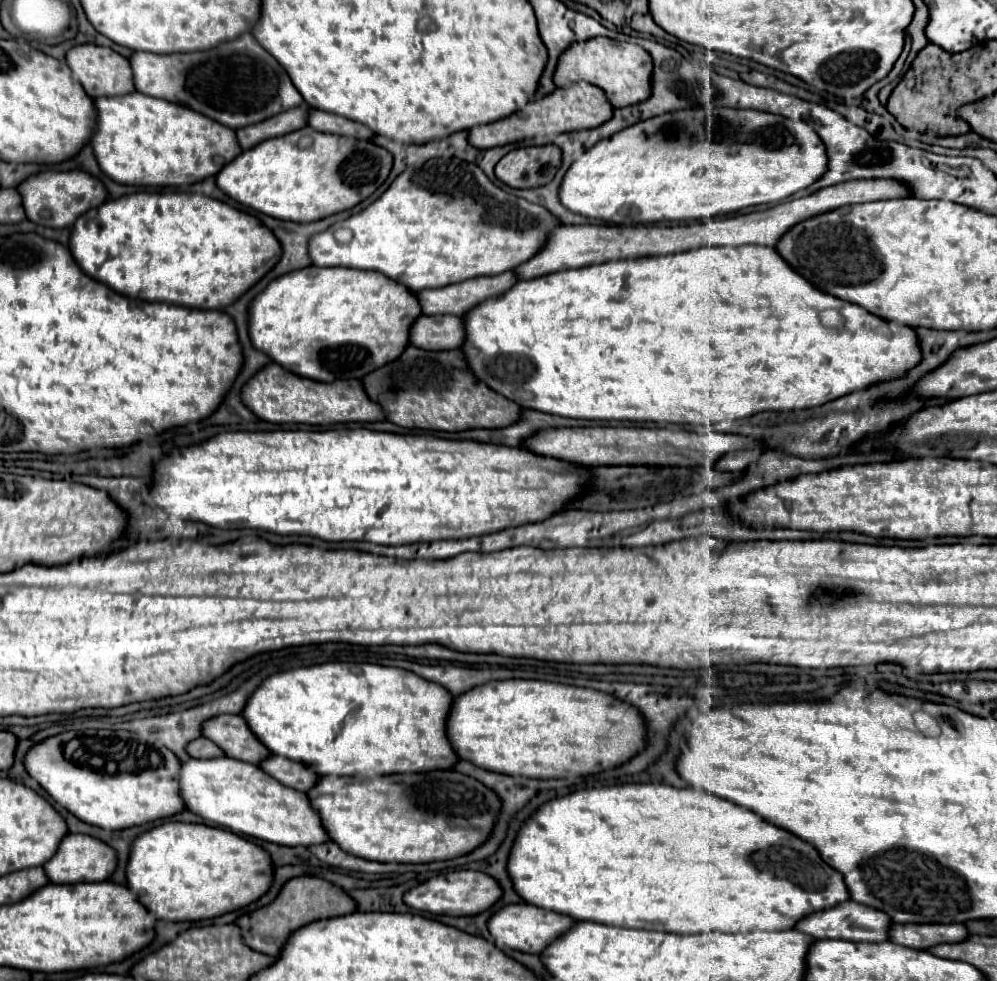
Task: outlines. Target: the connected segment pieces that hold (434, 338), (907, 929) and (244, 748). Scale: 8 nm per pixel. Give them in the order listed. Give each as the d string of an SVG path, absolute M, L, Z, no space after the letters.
M419 316L411 326L411 344L429 350L461 348L465 336L465 322L459 316Z
M893 924L891 942L915 950L929 950L937 944L953 944L969 938L965 924Z
M215 716L203 724L203 736L219 744L227 756L249 764L261 764L271 756L269 748L257 740L243 716Z

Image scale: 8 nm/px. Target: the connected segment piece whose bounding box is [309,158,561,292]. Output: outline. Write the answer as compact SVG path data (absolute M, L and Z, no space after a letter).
M433 158L419 168L407 168L367 210L333 224L321 234L315 234L309 242L309 256L315 266L375 270L391 280L401 280L409 290L418 292L513 270L533 258L559 224L561 222L547 208L497 188L477 164L469 164L459 158Z

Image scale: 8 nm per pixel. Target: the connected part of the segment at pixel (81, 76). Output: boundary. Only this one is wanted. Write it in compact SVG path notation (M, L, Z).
M83 44L75 46L73 50L67 52L67 64L75 78L83 84L85 92L91 98L103 98L103 96L125 96L135 92L135 82L133 82L133 70L131 64L125 56L113 52L111 48L95 46L95 44Z

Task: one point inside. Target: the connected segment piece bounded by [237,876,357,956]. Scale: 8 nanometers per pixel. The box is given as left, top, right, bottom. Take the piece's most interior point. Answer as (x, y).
(303, 900)

